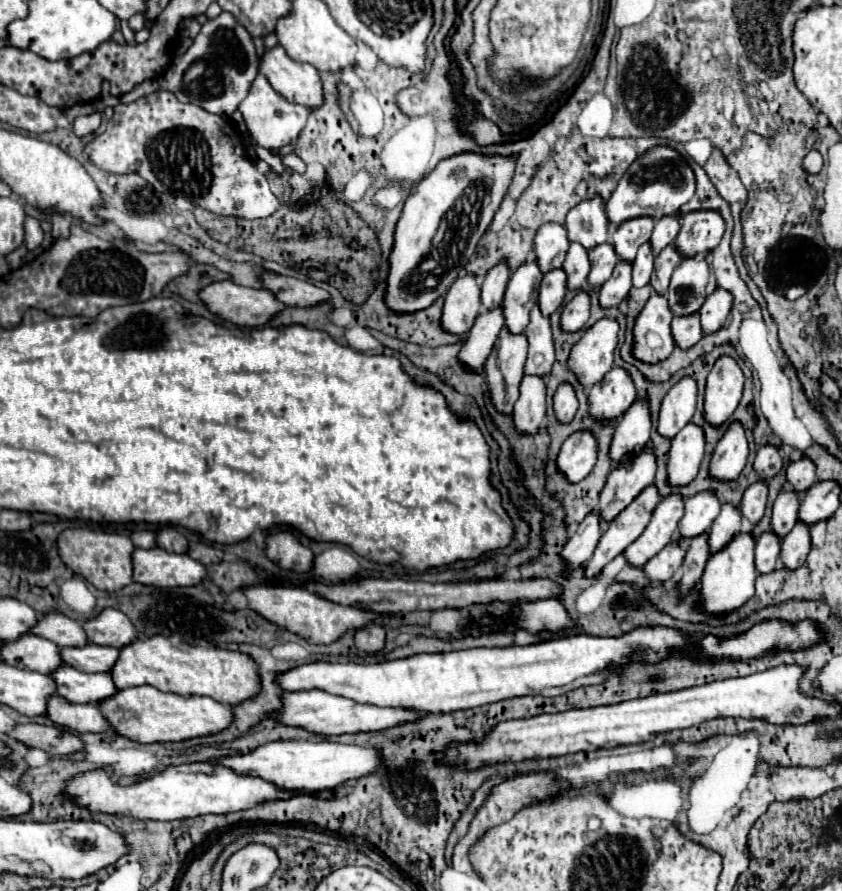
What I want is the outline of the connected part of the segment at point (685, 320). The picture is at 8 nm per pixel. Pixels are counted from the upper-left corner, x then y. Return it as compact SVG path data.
M692 313L692 317L674 317L672 321L672 335L678 347L688 349L696 345L702 337L704 331L700 329L700 313Z

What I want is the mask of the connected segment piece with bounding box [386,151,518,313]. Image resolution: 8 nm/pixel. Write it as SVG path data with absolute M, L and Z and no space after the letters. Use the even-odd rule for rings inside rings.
M456 153L440 161L432 173L424 175L414 185L396 225L394 249L390 255L386 293L386 305L390 309L414 313L426 309L448 291L492 223L514 177L516 159L518 155Z

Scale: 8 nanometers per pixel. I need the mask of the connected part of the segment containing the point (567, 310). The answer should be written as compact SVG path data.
M578 291L570 303L564 305L562 311L562 329L564 331L578 331L586 325L590 317L590 293Z

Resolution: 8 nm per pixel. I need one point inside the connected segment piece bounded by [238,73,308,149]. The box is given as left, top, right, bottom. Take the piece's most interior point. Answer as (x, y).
(272, 122)

